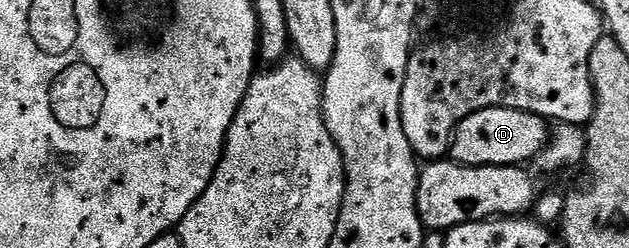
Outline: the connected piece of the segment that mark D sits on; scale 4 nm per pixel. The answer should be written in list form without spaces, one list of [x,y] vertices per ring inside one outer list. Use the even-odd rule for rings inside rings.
[[[489,108],[461,120],[451,135],[450,157],[460,166],[519,166],[538,159],[549,141],[549,126],[536,114],[509,108]]]

